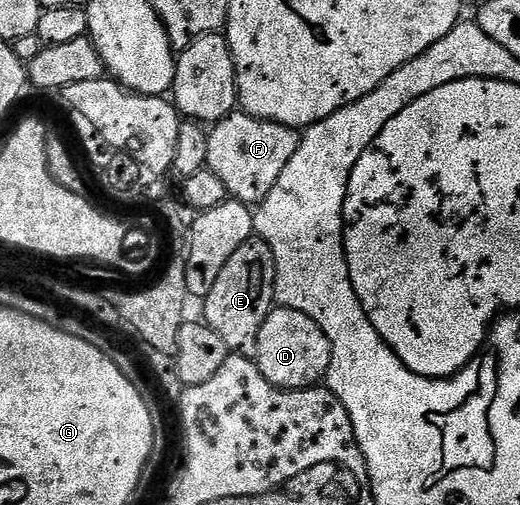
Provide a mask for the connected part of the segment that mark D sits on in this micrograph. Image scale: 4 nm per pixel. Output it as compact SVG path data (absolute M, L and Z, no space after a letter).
M276 305L258 333L258 353L254 361L259 365L262 377L266 377L266 381L275 387L302 389L317 386L327 376L331 356L326 333L322 333L320 326L306 317L306 313Z

